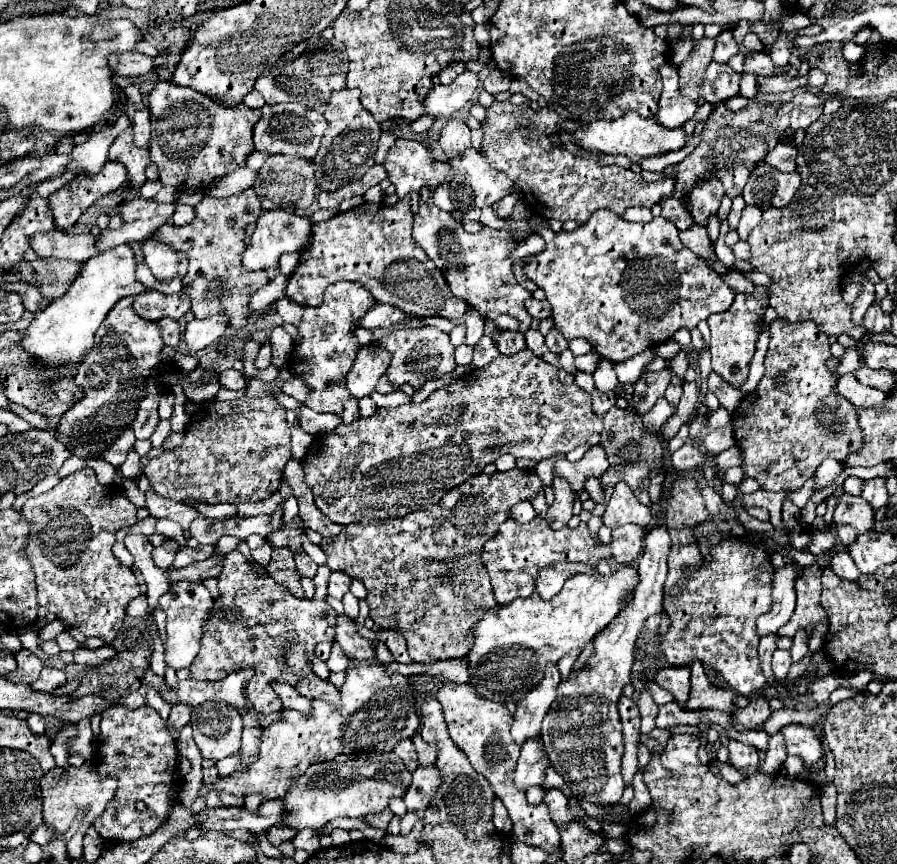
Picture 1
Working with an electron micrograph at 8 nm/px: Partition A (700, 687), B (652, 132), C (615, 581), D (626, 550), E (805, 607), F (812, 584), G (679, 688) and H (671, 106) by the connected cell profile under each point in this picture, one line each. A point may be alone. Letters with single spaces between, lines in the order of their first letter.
A
B
C
D
E F
G
H

